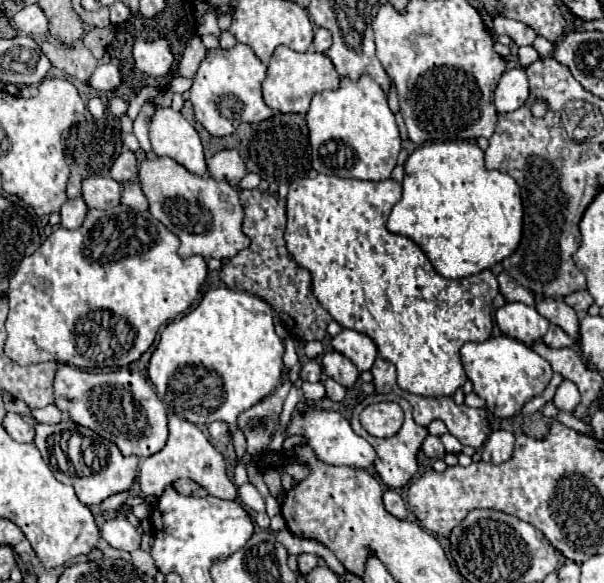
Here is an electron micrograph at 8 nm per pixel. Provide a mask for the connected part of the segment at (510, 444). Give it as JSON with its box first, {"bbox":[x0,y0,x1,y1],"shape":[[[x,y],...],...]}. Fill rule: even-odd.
{"bbox":[482,428,516,464],"shape":[[[502,428],[494,430],[490,434],[490,438],[486,440],[486,444],[484,444],[482,460],[490,462],[490,464],[506,462],[514,452],[514,442],[516,442],[516,436],[512,432],[502,430]]]}

